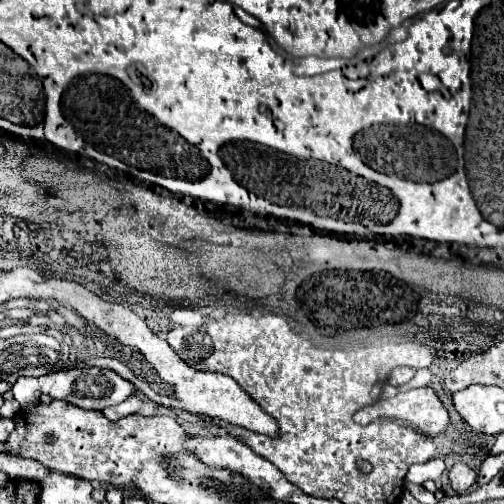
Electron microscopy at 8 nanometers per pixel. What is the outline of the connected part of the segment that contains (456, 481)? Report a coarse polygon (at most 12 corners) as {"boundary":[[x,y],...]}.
{"boundary":[[454,463],[448,479],[454,491],[472,487],[476,473],[466,463]]}

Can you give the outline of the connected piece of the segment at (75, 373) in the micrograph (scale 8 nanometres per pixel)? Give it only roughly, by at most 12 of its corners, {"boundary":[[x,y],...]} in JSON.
{"boundary":[[64,369],[20,377],[20,405],[34,391],[80,409],[102,411],[126,401],[136,387],[110,369]]}

